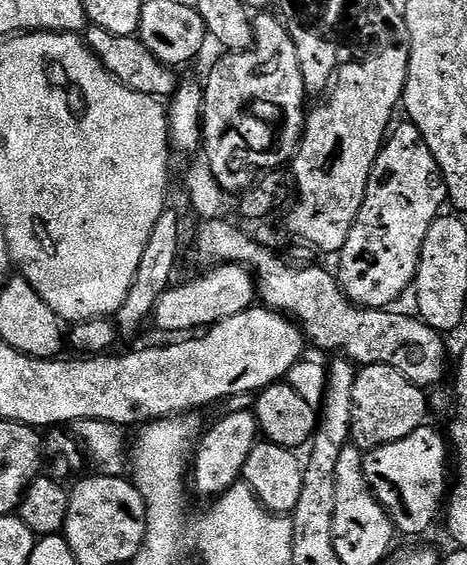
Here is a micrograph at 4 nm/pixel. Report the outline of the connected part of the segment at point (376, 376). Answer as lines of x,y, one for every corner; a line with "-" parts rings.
389,365
359,367
353,385
353,425
350,442
366,453
381,445
401,441
428,422
429,395
409,377

